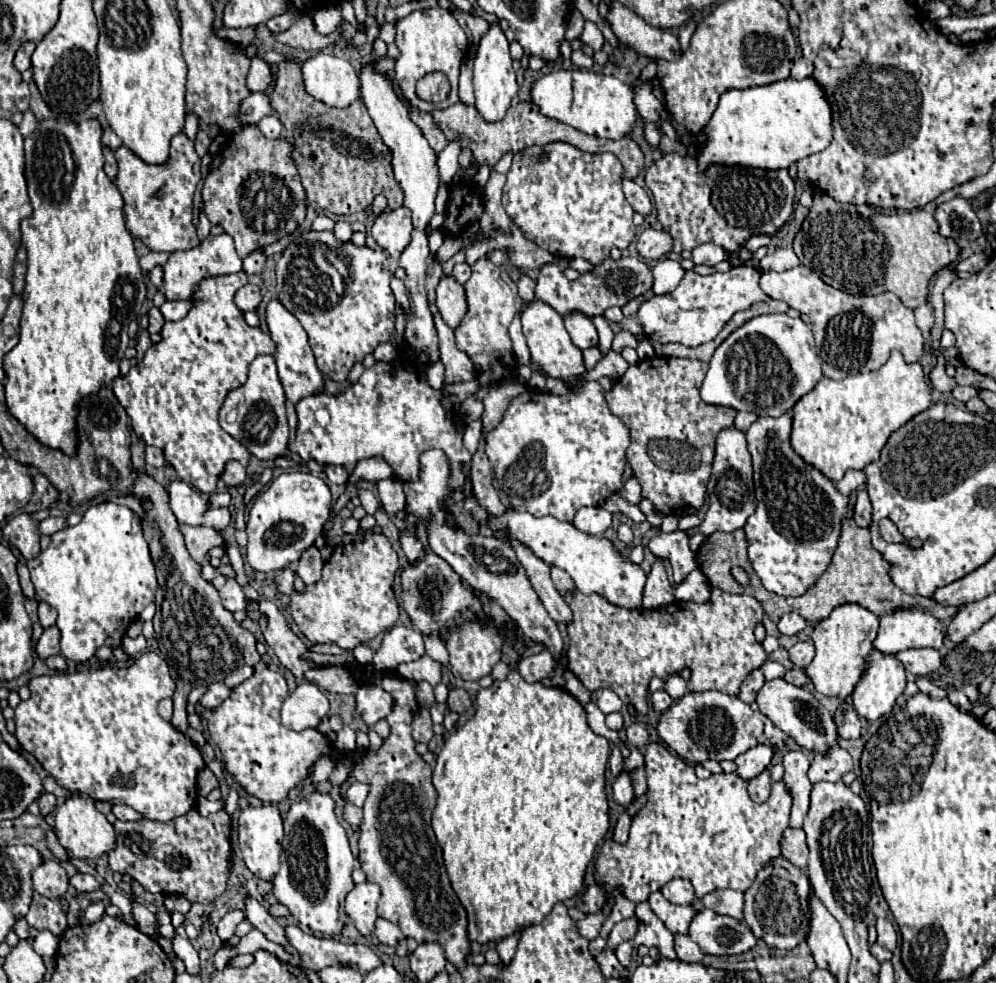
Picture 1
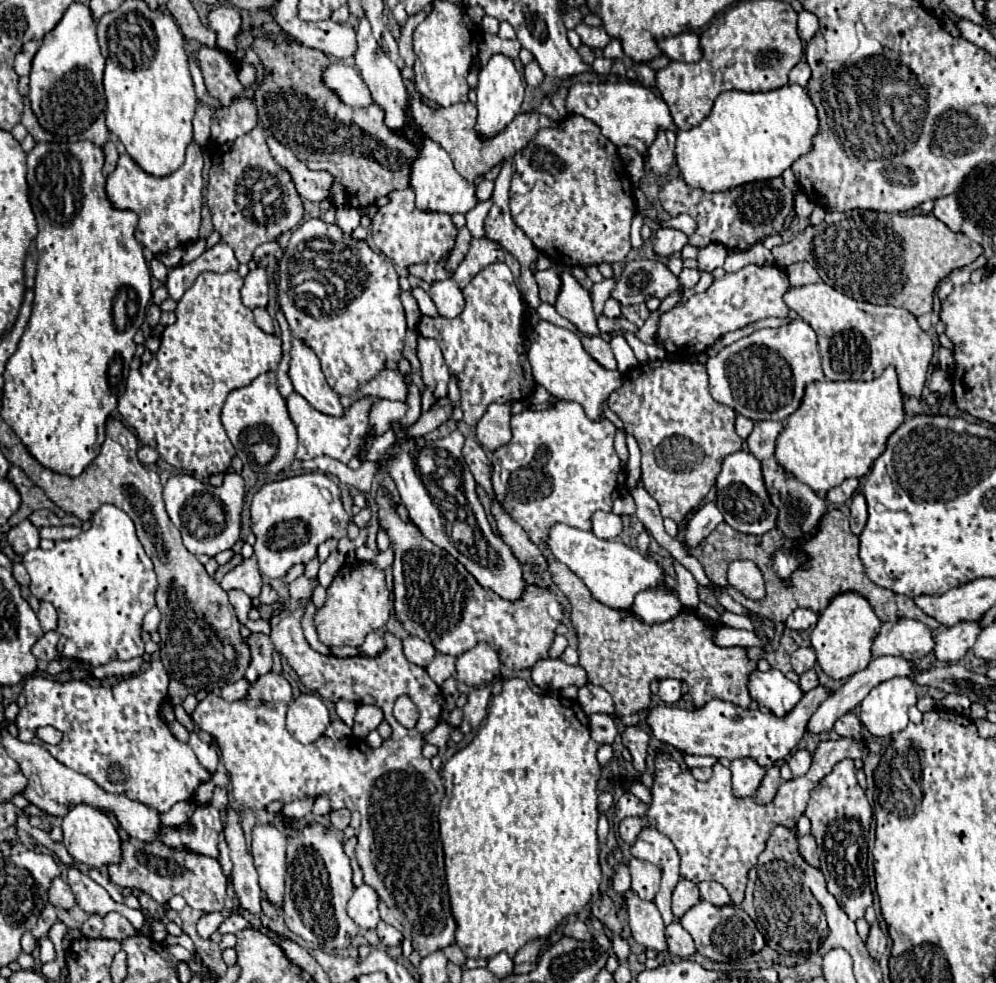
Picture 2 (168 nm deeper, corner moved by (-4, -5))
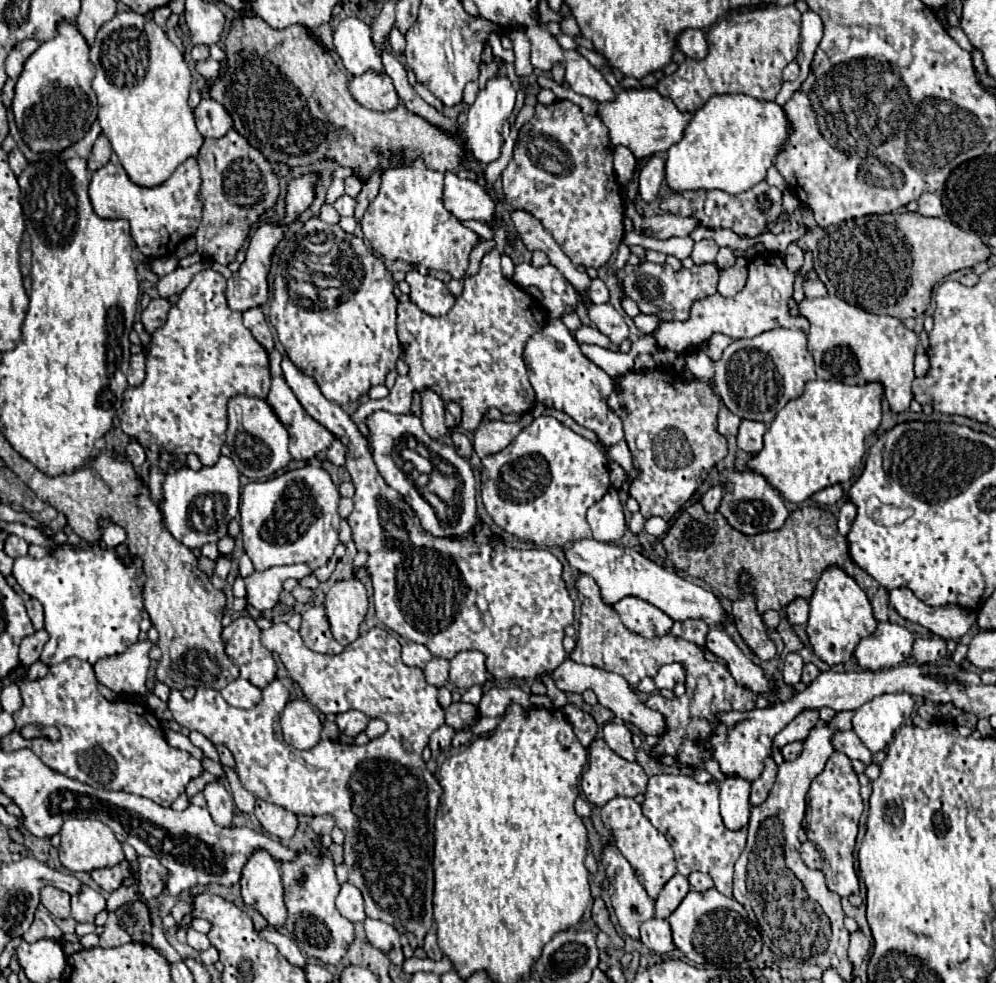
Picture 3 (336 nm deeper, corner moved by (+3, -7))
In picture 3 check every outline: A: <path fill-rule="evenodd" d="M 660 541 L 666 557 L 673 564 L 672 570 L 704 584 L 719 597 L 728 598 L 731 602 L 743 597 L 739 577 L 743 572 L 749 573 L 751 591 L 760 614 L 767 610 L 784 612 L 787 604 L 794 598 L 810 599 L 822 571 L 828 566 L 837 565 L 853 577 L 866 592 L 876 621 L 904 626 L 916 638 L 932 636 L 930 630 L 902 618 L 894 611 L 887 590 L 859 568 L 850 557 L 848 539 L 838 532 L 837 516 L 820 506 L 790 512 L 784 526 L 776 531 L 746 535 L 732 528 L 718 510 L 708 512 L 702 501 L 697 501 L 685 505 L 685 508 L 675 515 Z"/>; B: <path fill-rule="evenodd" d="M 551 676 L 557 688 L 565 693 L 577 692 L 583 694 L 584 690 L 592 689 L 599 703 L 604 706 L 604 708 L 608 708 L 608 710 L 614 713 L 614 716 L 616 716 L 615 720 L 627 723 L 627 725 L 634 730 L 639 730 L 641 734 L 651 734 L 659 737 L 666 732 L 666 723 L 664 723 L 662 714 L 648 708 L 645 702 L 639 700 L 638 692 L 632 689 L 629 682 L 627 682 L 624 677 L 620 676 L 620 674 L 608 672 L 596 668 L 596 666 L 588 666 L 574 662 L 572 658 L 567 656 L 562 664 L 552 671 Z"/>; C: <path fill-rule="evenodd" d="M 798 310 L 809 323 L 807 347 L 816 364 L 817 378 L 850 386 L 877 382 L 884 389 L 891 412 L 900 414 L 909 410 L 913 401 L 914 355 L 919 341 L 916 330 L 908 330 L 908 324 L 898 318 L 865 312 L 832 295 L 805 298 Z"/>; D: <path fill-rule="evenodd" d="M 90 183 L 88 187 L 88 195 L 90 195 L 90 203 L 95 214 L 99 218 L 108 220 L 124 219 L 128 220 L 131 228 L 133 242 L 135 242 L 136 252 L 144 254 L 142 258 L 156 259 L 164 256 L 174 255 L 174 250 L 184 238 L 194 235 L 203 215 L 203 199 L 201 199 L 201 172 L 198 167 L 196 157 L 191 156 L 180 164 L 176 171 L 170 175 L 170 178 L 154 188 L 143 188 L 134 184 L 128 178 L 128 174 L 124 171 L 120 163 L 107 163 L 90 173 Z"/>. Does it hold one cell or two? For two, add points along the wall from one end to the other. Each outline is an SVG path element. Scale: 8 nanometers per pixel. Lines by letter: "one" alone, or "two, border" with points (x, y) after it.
A: one
B: one
C: one
D: one

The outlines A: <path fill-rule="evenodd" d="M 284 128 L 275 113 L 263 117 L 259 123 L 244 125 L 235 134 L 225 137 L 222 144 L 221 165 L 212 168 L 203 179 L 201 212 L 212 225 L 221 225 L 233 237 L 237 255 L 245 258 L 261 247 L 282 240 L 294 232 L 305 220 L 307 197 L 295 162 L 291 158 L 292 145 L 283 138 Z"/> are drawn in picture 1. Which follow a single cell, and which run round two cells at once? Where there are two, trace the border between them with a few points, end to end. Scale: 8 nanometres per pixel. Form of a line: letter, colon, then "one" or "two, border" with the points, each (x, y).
A: two, border (256, 124), (260, 132), (267, 138), (276, 139), (282, 137)

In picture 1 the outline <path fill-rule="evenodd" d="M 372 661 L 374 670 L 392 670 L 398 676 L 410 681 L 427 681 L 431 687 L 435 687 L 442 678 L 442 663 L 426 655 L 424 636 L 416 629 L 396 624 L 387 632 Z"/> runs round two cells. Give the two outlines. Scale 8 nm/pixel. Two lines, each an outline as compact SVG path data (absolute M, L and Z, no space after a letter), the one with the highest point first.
M396 624L387 632L372 661L374 670L395 671L400 663L415 661L426 654L424 636L416 629Z
M425 654L415 661L400 663L395 672L404 679L416 682L427 681L431 687L435 687L442 678L442 663Z

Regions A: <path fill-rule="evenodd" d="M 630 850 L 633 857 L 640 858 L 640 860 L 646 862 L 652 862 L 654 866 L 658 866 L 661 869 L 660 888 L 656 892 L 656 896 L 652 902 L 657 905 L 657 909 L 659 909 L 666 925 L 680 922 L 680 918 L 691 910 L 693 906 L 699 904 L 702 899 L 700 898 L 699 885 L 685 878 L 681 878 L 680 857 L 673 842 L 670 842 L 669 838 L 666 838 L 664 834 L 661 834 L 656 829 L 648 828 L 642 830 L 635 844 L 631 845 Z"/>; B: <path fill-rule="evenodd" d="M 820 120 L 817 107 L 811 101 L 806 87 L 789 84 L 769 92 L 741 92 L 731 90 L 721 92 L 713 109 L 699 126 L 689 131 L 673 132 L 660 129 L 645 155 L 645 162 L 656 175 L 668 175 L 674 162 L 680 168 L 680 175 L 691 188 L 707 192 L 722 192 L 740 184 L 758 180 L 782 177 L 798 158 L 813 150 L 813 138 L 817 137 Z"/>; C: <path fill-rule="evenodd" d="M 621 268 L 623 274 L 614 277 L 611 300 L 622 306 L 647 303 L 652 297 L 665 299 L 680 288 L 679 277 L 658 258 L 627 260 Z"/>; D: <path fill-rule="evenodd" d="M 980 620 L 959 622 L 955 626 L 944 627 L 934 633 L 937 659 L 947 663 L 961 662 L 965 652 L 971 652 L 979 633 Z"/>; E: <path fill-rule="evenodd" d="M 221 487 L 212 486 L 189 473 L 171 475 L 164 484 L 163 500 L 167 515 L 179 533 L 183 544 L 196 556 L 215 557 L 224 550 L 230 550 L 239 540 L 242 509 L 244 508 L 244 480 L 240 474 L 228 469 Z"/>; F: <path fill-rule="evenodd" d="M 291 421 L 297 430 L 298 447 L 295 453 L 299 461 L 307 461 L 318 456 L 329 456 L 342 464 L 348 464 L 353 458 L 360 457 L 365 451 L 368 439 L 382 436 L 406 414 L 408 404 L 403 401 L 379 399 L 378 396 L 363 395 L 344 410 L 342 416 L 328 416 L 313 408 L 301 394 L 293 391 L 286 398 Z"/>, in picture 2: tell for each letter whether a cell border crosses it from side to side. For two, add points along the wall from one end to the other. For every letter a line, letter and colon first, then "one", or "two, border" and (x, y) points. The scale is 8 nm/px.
A: two, border (681, 878), (673, 886), (671, 893), (671, 910), (679, 919)
B: two, border (676, 132), (674, 146), (675, 161)
C: one
D: one
E: one
F: two, border (379, 399), (370, 409), (369, 413), (369, 420), (374, 435)

